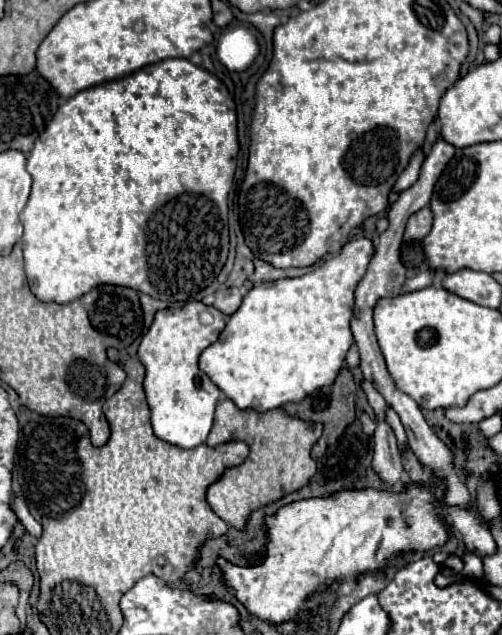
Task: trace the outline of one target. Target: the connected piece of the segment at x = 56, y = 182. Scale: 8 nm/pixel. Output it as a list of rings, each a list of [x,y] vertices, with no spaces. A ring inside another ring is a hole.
[[[165,59],[153,65],[147,65],[123,79],[107,81],[95,87],[89,87],[75,97],[71,97],[45,127],[43,135],[35,141],[33,151],[27,155],[27,171],[33,177],[31,197],[21,211],[23,233],[23,257],[25,273],[33,295],[39,301],[51,303],[71,303],[83,297],[87,291],[97,285],[111,283],[121,287],[131,287],[135,291],[147,293],[161,301],[189,301],[195,293],[209,287],[225,265],[229,251],[229,233],[227,233],[227,195],[233,183],[235,157],[239,151],[237,141],[237,115],[235,103],[227,87],[207,71],[195,67],[187,59]]]

